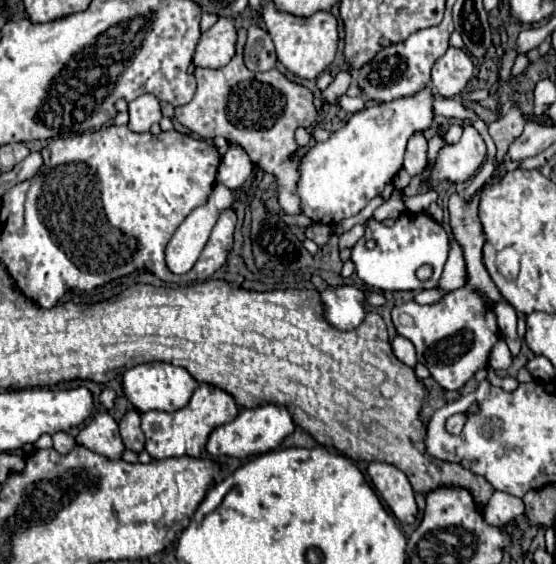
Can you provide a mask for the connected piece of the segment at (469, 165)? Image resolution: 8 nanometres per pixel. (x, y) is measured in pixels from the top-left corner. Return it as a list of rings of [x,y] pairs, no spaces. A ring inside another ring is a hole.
[[[464,126],[464,134],[462,134],[462,138],[460,138],[458,144],[440,148],[438,162],[436,162],[434,168],[430,168],[432,178],[430,178],[428,186],[436,186],[440,180],[466,182],[466,180],[470,180],[478,172],[478,168],[482,166],[484,160],[486,160],[486,142],[484,142],[484,138],[480,136],[480,132],[474,126]]]

